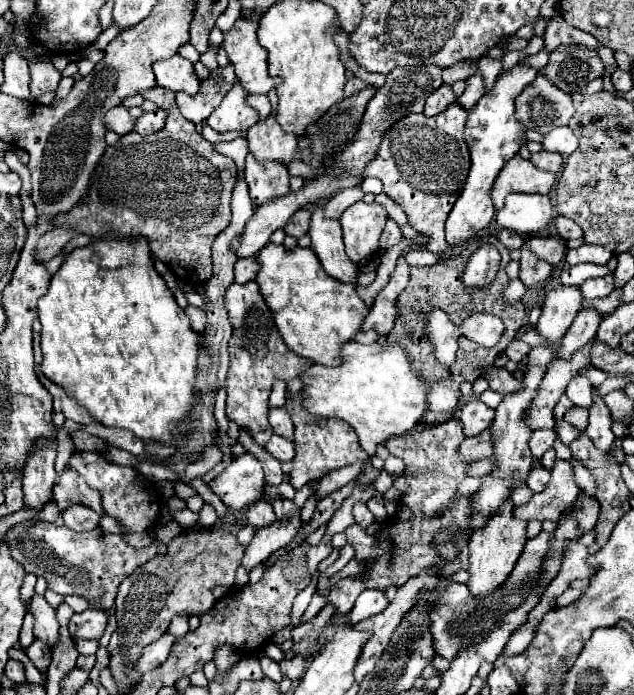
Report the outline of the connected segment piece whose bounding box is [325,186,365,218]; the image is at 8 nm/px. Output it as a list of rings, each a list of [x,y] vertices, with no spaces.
[[[353,186],[353,188],[345,188],[345,190],[339,190],[337,194],[333,194],[327,204],[325,204],[325,216],[329,218],[339,218],[343,214],[345,208],[349,208],[351,204],[355,204],[357,200],[363,198],[363,190],[361,186]]]

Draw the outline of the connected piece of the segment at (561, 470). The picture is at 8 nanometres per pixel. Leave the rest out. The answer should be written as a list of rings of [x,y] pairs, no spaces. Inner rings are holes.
[[[555,460],[555,466],[551,468],[551,480],[545,486],[543,492],[533,494],[533,498],[515,508],[515,518],[521,520],[559,520],[561,512],[571,506],[581,490],[575,484],[573,476],[573,464],[567,460]]]

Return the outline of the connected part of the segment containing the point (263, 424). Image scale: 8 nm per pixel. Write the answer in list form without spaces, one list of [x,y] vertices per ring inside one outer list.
[[[233,282],[225,292],[225,308],[229,312],[229,322],[233,326],[233,336],[229,340],[229,372],[227,372],[227,418],[235,424],[241,424],[253,440],[265,444],[273,430],[267,424],[267,400],[271,394],[273,380],[289,380],[287,376],[301,376],[313,362],[301,356],[295,356],[279,336],[275,328],[271,310],[265,304],[265,298],[257,282],[237,284]]]

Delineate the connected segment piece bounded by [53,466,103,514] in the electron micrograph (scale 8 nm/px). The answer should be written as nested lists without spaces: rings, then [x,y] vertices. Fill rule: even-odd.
[[[65,466],[57,484],[53,486],[53,498],[61,508],[67,508],[67,506],[79,502],[79,504],[93,508],[97,514],[103,514],[99,490],[91,488],[85,482],[85,478],[81,474],[77,474],[77,470],[71,466]]]

